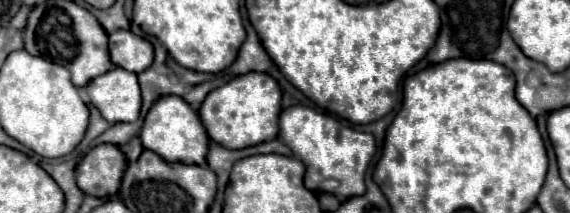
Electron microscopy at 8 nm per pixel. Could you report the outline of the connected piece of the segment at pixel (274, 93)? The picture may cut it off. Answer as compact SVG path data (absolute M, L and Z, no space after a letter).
M248 72L224 84L222 88L212 90L200 106L200 120L210 140L224 148L240 150L276 138L280 100L282 100L280 86L270 74Z

